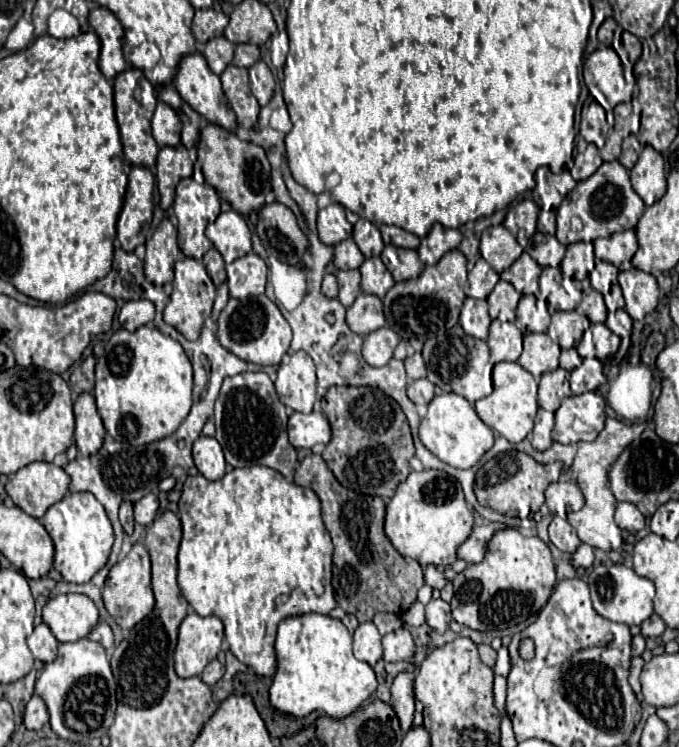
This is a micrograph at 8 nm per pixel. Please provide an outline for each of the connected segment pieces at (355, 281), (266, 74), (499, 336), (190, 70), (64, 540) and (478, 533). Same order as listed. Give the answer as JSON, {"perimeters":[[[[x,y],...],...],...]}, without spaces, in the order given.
{"perimeters":[[[[339,270],[337,272],[339,280],[339,302],[343,306],[351,306],[355,298],[361,294],[361,274],[359,270]]],[[[259,60],[255,66],[249,68],[249,80],[251,80],[251,90],[253,96],[257,98],[257,102],[261,106],[267,106],[269,100],[273,98],[273,90],[275,90],[275,78],[273,72],[269,70],[269,66]]],[[[493,320],[489,328],[489,350],[491,350],[491,364],[497,362],[515,362],[521,356],[521,332],[515,324],[511,322],[499,322]]],[[[195,52],[195,54],[189,54],[181,60],[179,64],[179,72],[173,80],[173,86],[177,88],[177,92],[181,92],[181,98],[195,110],[199,112],[207,122],[211,124],[219,124],[221,128],[229,130],[229,132],[235,132],[237,130],[237,118],[235,118],[235,112],[229,108],[229,102],[225,100],[225,94],[223,94],[223,88],[221,88],[221,80],[217,74],[213,74],[205,62],[205,58]]],[[[67,492],[63,500],[53,504],[45,512],[43,526],[55,544],[53,568],[61,574],[65,582],[85,584],[91,580],[93,574],[97,574],[107,564],[115,536],[105,514],[105,508],[91,492]]],[[[491,522],[491,524],[485,524],[485,526],[475,526],[471,536],[459,546],[459,550],[457,550],[459,558],[463,558],[467,564],[481,562],[485,558],[487,544],[489,544],[491,536],[497,530],[503,530],[503,528],[507,528],[507,524],[503,524],[503,522]]]]}

